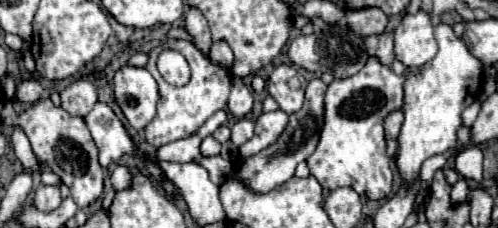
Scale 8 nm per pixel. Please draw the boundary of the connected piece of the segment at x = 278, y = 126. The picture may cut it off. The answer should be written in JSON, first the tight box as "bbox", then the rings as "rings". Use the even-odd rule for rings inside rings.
{"bbox":[240,110,288,156],"rings":[[[282,110],[260,114],[258,120],[256,120],[254,138],[248,140],[248,142],[240,148],[240,154],[242,154],[242,156],[254,156],[254,154],[258,154],[260,150],[264,150],[266,146],[274,144],[274,142],[278,140],[278,136],[284,132],[286,122],[288,122],[288,114],[282,112]]]}

